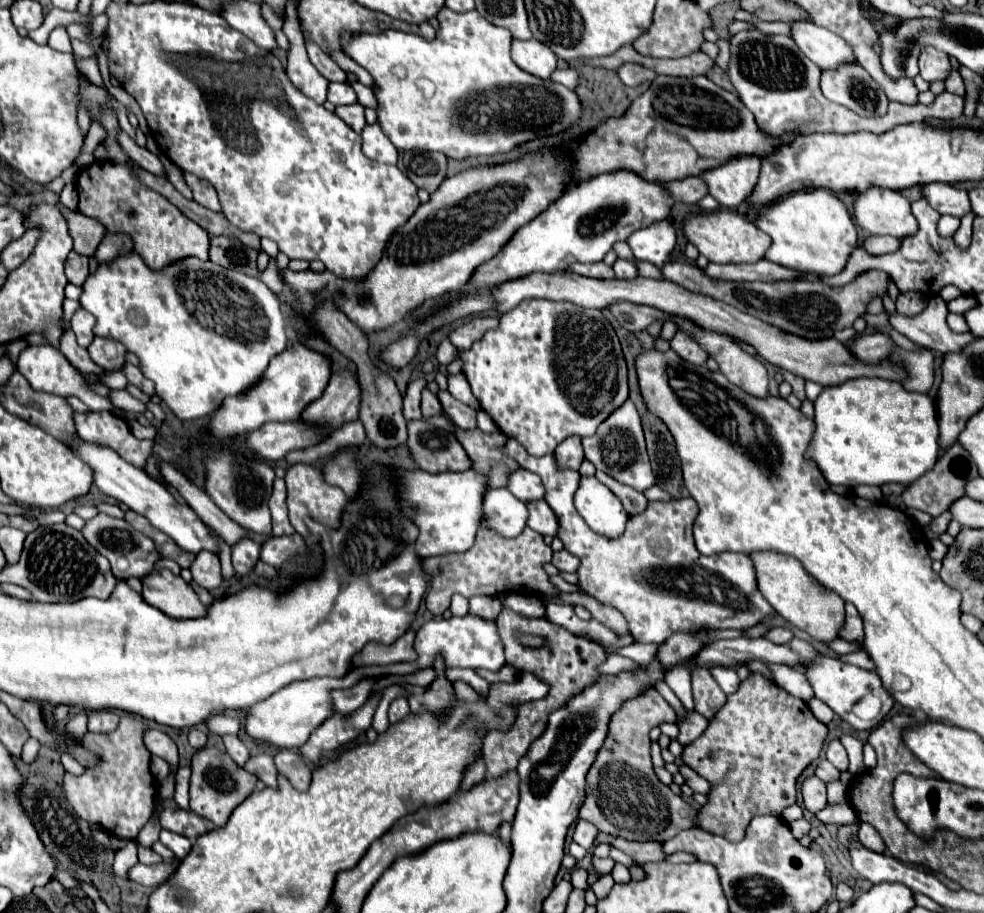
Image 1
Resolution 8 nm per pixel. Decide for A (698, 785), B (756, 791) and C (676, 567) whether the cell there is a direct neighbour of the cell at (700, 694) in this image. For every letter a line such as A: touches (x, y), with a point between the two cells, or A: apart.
A: apart
B: touches (720, 708)
C: apart

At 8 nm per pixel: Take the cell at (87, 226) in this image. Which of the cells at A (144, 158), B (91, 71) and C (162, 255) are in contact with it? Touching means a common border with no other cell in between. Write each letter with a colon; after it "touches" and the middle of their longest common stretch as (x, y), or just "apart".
A: apart
B: apart
C: touches (93, 217)

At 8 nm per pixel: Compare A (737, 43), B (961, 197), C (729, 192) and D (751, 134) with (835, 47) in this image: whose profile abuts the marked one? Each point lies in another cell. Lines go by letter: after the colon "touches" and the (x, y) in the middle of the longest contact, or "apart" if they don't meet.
A: touches (802, 51)
B: apart
C: apart
D: apart

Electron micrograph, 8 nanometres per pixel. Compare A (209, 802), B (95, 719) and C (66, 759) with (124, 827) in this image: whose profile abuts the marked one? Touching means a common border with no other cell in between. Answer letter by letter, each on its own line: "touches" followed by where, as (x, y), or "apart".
A: apart
B: touches (108, 731)
C: touches (76, 775)

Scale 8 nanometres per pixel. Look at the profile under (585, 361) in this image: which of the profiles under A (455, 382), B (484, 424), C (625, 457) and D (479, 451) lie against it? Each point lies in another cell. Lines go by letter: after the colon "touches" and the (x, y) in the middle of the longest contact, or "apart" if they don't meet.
A: touches (471, 390)
B: touches (489, 417)
C: touches (605, 419)
D: touches (502, 432)

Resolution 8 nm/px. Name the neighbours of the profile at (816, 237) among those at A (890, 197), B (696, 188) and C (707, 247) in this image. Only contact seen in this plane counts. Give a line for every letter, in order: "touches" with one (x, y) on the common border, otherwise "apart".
A: touches (854, 222)
B: apart
C: touches (765, 233)

